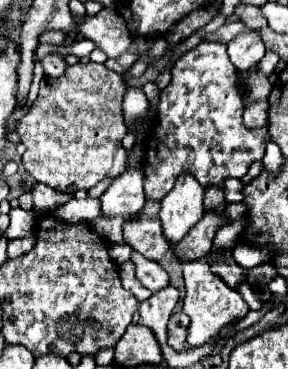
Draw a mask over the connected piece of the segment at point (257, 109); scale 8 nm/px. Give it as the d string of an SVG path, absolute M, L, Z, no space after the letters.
M257 101L253 105L249 105L245 109L245 115L243 115L243 123L249 125L249 129L253 127L267 127L267 101Z

